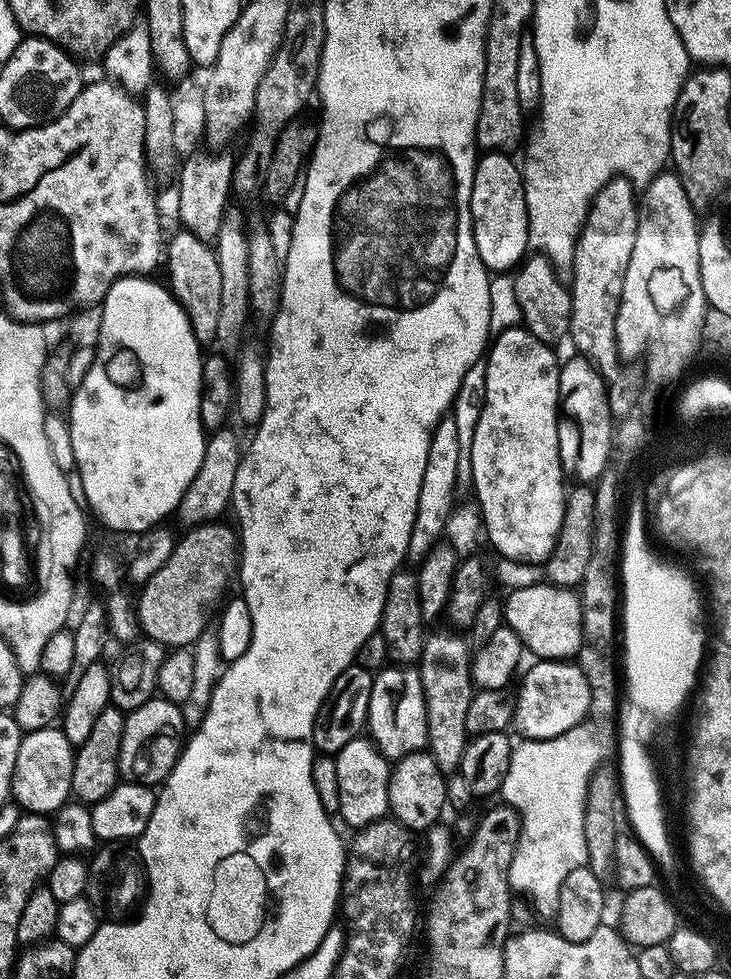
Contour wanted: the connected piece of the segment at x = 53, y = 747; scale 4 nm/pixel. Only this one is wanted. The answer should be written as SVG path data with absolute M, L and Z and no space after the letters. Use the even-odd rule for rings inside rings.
M53 726L24 732L18 746L18 762L14 762L11 799L25 813L55 814L69 803L74 778L76 748L66 738L63 727Z

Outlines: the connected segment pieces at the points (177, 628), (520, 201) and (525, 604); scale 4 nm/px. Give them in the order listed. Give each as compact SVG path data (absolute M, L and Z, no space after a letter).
M209 522L189 527L186 531L188 533L185 536L183 533L177 539L174 554L170 554L170 558L166 558L162 570L158 570L158 574L154 574L149 580L144 581L139 589L139 592L141 591L140 600L138 596L134 607L138 617L139 631L147 639L164 645L165 649L168 650L188 648L195 645L197 638L209 627L218 605L225 599L224 591L231 584L234 584L234 577L238 572L238 557L240 554L238 532L231 523L229 523L230 525L224 523Z
M484 152L483 155L477 159L476 169L474 170L474 186L470 190L470 214L472 215L472 229L474 230L474 242L478 246L478 254L482 258L482 262L488 268L489 273L504 274L509 270L515 269L517 265L525 259L526 253L529 251L530 245L528 243L528 211L526 210L526 198L524 197L524 178L518 164L512 161L511 155L503 152Z
M547 582L526 586L525 588L513 588L507 593L508 597L503 597L502 607L504 610L504 624L510 629L514 630L514 634L518 634L518 638L523 642L525 649L529 653L533 652L533 657L536 660L572 660L577 655L579 648L582 646L582 636L584 627L582 626L582 606L580 605L579 595L571 588L559 588L556 585Z

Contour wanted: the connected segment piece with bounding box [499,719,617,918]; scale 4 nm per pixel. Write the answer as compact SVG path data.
M586 719L578 726L566 730L566 734L558 734L558 738L521 739L519 743L512 749L510 770L506 770L504 784L499 790L503 803L510 805L520 815L520 837L512 852L508 884L517 897L525 896L532 903L532 908L538 915L552 918L558 910L558 894L562 882L566 882L566 874L587 865L583 820L588 784L597 769L605 763L603 760L617 751L617 725Z

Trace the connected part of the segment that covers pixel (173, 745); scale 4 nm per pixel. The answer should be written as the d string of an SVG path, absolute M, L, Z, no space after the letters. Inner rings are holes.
M163 698L142 702L142 706L127 713L124 718L122 750L118 754L120 780L129 784L163 785L164 780L178 762L180 750L185 743L186 725L181 705Z

